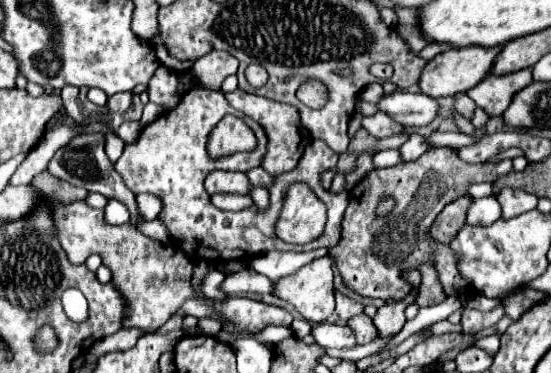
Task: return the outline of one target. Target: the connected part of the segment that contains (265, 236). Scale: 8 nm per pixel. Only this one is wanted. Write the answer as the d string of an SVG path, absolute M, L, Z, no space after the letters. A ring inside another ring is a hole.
M203 88L189 90L185 94L183 102L175 110L161 114L155 122L151 122L149 126L143 128L143 132L135 144L125 146L121 157L114 164L114 168L121 174L125 184L134 194L147 191L163 200L165 208L163 208L161 220L165 222L165 226L169 228L169 232L177 240L177 244L183 248L183 252L187 256L191 256L191 260L197 258L197 260L207 260L207 262L217 262L217 260L227 262L227 260L239 260L243 256L251 258L261 252L269 252L269 250L277 250L277 248L303 252L303 250L315 250L321 246L323 248L335 246L341 236L341 221L345 208L349 204L349 194L346 191L331 194L321 188L321 182L319 182L321 172L335 168L335 164L337 164L337 154L323 140L313 140L307 146L307 150L295 169L277 176L275 184L269 188L271 208L265 214L255 212L255 206L247 208L243 212L221 212L209 202L209 194L203 186L203 180L207 178L209 172L213 172L213 170L249 172L251 168L261 166L263 156L267 152L265 130L249 116L243 116L245 124L249 124L249 128L257 134L257 140L259 140L257 148L251 152L237 152L237 154L231 154L221 160L211 160L207 154L207 138L225 114L239 116L241 112L231 108L231 104L225 100L221 90L203 90ZM296 182L305 182L329 210L329 218L327 218L323 234L303 246L285 244L283 240L277 242L277 236L275 236L275 222L281 214L285 194L287 194L289 186Z

